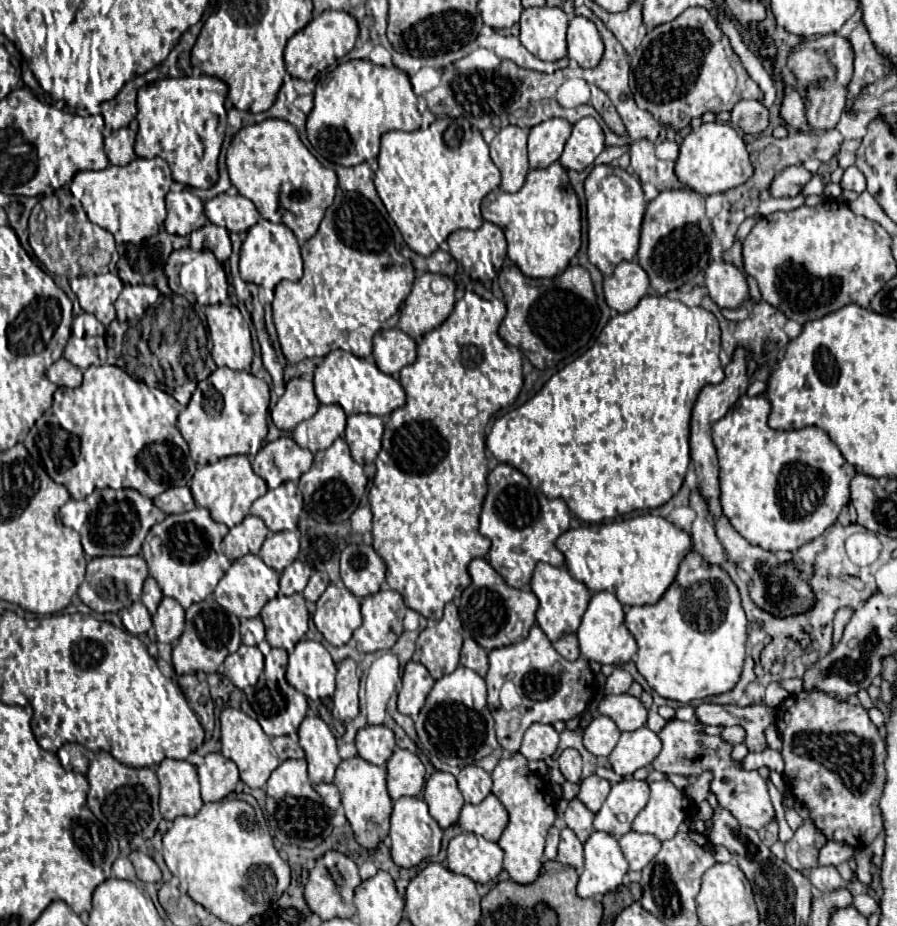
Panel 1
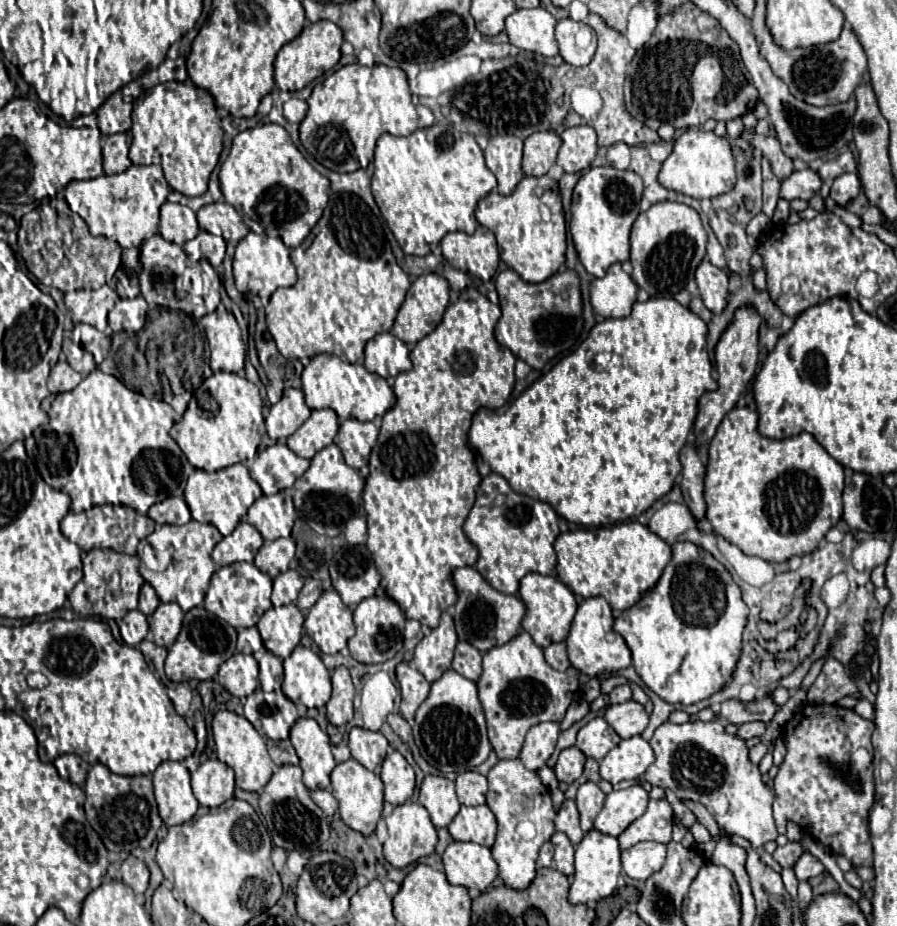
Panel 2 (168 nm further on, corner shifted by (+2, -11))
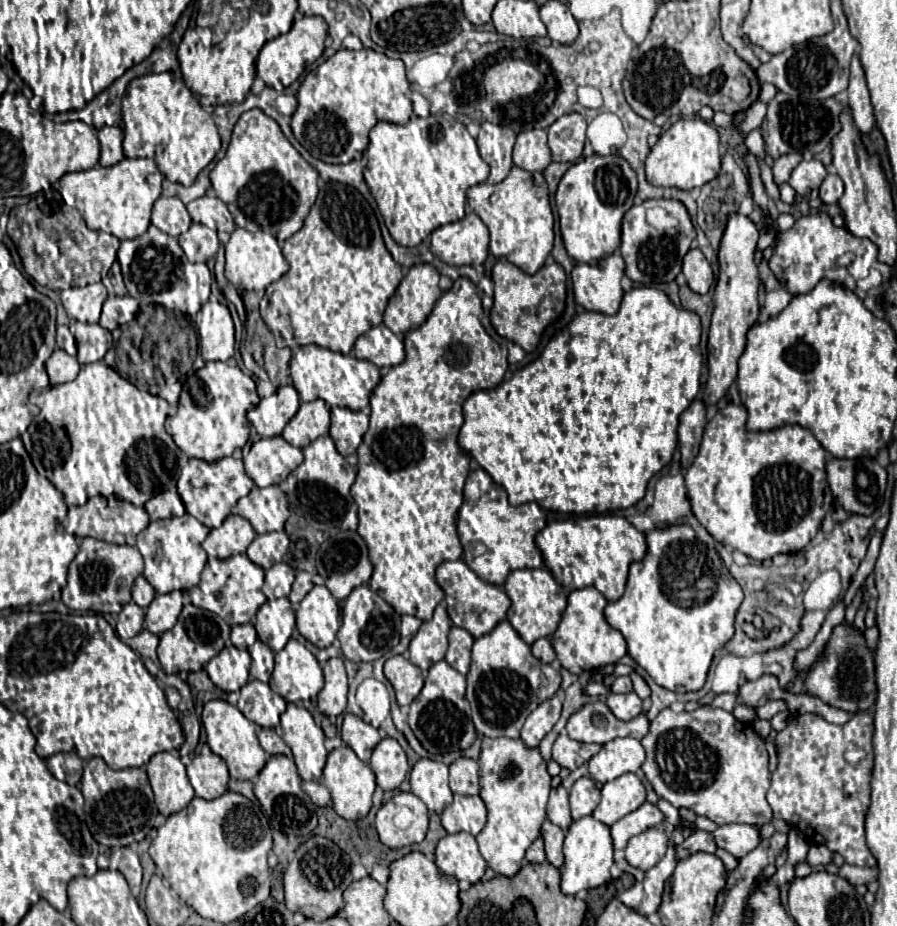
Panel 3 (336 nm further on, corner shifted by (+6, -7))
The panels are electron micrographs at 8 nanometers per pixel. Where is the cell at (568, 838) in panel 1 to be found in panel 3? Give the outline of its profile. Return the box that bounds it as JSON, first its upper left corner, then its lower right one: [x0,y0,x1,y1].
[541,820,565,868]

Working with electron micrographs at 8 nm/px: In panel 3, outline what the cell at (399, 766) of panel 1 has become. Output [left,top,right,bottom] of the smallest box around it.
[371,738,409,790]

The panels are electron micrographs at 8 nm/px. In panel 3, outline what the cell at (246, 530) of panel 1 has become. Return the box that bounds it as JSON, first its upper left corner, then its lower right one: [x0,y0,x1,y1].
[203,514,257,558]

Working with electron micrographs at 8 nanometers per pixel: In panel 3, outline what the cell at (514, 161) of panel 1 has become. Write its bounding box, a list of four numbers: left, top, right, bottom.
[477,124,515,184]

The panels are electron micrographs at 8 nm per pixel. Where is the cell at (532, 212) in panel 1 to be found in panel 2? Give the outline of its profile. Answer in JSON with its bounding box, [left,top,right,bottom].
[475,176,565,282]

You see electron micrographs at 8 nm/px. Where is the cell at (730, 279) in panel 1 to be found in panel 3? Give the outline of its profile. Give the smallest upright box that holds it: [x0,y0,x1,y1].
[683,250,713,294]

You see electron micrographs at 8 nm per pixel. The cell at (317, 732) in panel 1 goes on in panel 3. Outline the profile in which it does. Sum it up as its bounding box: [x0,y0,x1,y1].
[280,704,327,780]

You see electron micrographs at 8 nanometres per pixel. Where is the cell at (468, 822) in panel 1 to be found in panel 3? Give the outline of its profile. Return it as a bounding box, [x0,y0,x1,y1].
[441,796,487,836]

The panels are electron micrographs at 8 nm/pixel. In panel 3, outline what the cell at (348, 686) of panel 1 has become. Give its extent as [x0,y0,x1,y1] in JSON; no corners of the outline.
[319,658,347,720]

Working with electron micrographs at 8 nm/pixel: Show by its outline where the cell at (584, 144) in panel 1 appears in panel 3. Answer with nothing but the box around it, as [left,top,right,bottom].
[547,114,587,162]

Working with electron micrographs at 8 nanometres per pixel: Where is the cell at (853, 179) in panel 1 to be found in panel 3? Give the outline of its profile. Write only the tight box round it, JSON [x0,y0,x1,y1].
[819,172,843,204]

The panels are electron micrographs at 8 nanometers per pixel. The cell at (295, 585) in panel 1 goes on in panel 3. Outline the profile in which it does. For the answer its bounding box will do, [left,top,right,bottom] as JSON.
[263,564,295,600]

